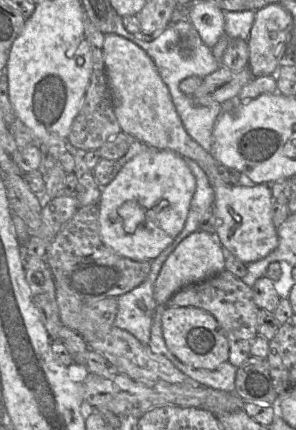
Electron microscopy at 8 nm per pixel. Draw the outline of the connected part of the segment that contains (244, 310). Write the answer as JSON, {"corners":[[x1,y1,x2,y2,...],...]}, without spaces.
{"corners":[[224,269,218,274,196,284,179,289,166,303,166,307,197,307,209,312,225,333,229,346,228,362,238,367,250,356,252,342,258,336,257,316,252,287]]}

